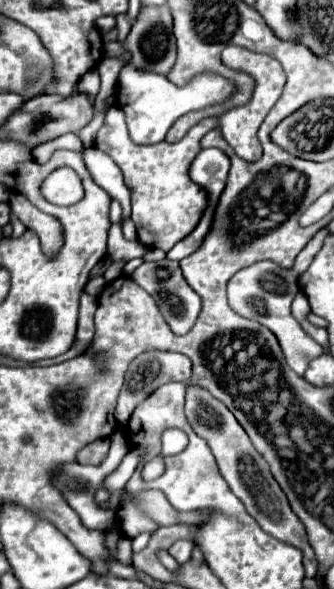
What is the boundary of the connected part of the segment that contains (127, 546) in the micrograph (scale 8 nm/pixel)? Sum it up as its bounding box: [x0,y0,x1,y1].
[118,537,132,565]

